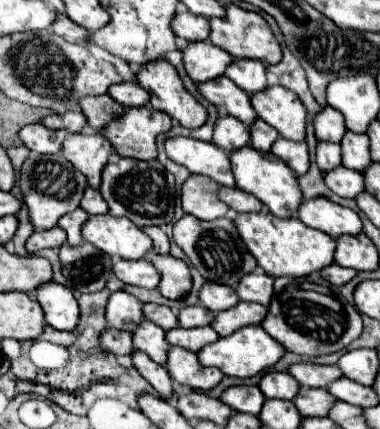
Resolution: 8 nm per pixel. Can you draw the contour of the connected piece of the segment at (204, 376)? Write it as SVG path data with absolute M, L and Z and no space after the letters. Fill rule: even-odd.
M170 347L168 359L166 359L166 369L172 379L176 379L180 385L188 385L190 389L212 389L224 373L216 371L216 367L202 367L196 359L196 353L180 349L180 347Z

